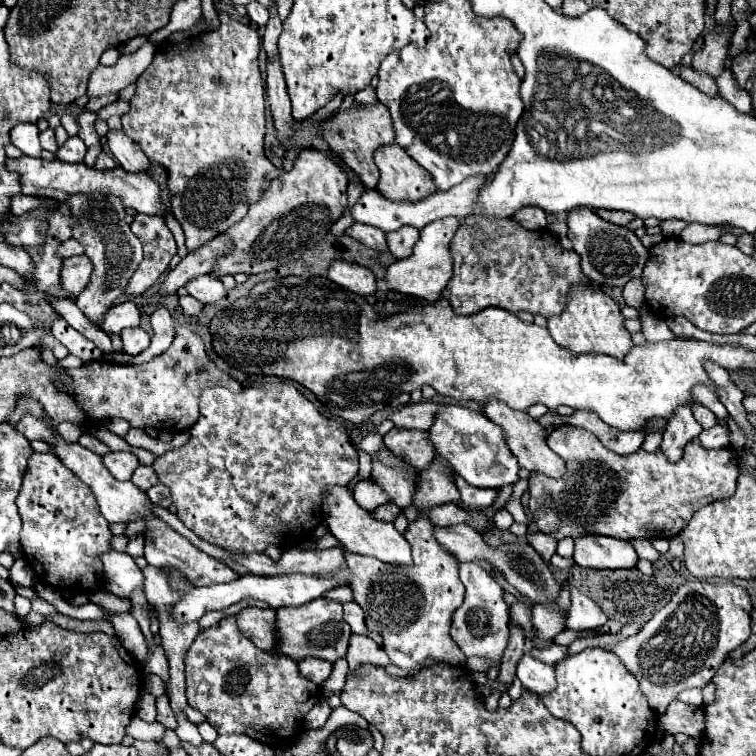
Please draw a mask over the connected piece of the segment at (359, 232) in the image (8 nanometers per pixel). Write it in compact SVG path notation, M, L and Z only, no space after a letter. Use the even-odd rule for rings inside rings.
M354 222L354 224L346 230L346 234L352 236L354 240L362 242L362 244L368 246L368 248L374 248L374 250L388 250L388 246L386 246L386 234L384 234L380 228Z

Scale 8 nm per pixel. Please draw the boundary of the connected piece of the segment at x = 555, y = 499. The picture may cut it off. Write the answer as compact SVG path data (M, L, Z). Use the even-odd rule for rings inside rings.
M564 424L552 430L548 436L548 446L566 462L566 474L558 480L546 474L530 474L530 512L540 532L562 540L562 538L582 538L584 534L602 534L612 538L672 538L676 536L692 518L692 514L716 500L730 498L736 490L738 466L732 448L706 450L694 438L684 448L680 462L672 464L666 460L662 450L646 452L638 450L628 456L614 454L602 446L602 442L586 428ZM620 532L638 532L640 536L620 536Z

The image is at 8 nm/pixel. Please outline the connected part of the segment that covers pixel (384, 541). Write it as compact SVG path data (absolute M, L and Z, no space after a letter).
M330 486L328 494L324 496L324 520L328 522L330 534L342 542L350 552L362 554L362 556L372 556L378 558L380 562L386 564L398 564L398 566L412 566L412 550L408 546L408 540L402 538L402 534L394 528L392 522L378 522L372 518L370 512L360 508L352 492L342 486Z

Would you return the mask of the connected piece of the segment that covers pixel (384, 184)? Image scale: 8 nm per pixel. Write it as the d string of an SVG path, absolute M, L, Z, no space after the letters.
M396 142L376 150L374 162L380 170L380 180L378 180L376 188L380 190L380 194L384 194L390 200L420 200L420 198L426 198L428 194L436 192L436 186L432 182L430 174L418 162L412 162L412 158L406 154L406 150L402 146L398 146Z

